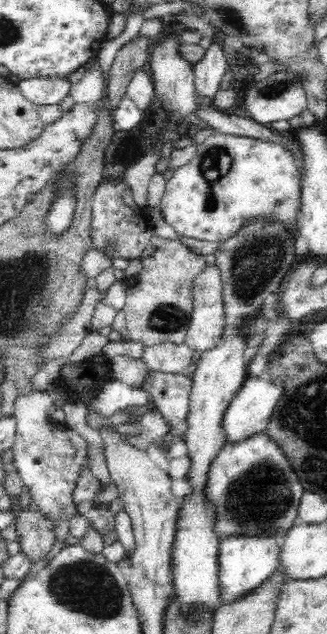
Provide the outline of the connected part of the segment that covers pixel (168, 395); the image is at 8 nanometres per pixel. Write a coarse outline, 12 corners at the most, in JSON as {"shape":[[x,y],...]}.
{"shape":[[148,370],[144,389],[168,426],[168,451],[183,439],[190,373]]}

